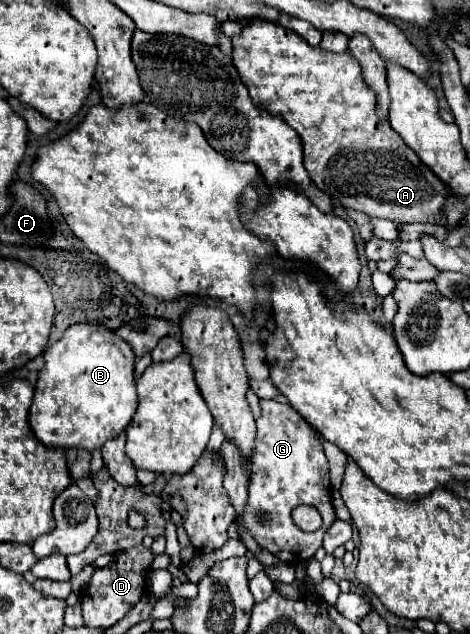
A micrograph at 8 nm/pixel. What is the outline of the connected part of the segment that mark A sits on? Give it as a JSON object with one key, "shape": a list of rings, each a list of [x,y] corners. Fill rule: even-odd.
{"shape":[[[254,18],[232,38],[232,62],[252,102],[272,116],[280,116],[298,132],[304,146],[304,168],[322,192],[330,194],[342,206],[364,212],[370,218],[388,218],[396,224],[442,222],[440,214],[448,196],[446,186],[418,162],[418,156],[386,122],[378,120],[374,112],[374,92],[362,82],[358,60],[354,60],[352,54],[330,54],[318,46],[306,46],[292,30],[264,18]]]}

